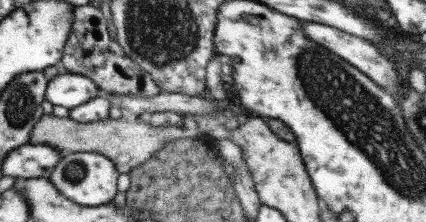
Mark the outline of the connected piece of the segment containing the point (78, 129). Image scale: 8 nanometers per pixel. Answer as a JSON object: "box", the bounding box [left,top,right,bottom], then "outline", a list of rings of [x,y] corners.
{"box":[31,114,198,174],"outline":[[[44,114],[31,133],[32,144],[45,144],[59,149],[64,156],[79,152],[97,152],[110,157],[118,165],[120,173],[127,174],[133,168],[145,164],[149,158],[160,150],[165,142],[185,136],[196,136],[198,122],[193,115],[185,115],[179,126],[154,126],[148,117],[137,117],[136,121],[127,122],[125,118],[99,120],[94,123],[80,123],[71,117],[57,117]]]}

